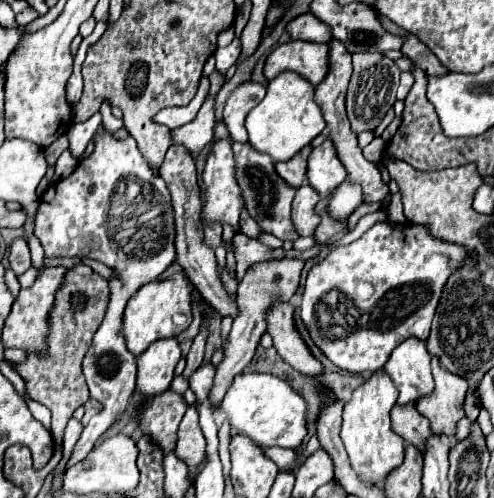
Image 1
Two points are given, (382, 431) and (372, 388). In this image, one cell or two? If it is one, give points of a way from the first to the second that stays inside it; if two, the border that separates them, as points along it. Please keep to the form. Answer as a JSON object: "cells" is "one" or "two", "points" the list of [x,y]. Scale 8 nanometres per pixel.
{"cells":"one","points":[[386,422],[380,415]]}

